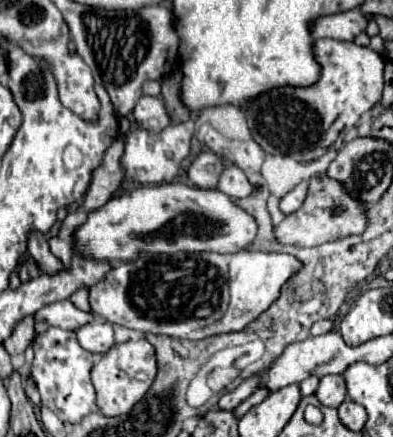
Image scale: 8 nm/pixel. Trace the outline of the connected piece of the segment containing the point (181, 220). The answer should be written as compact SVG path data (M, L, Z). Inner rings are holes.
M182 182L160 184L160 186L138 186L114 194L104 206L92 210L82 226L74 232L74 252L86 260L120 264L142 254L178 254L178 252L216 252L236 254L248 250L258 234L258 222L246 210L242 210L230 196L220 190L190 188Z

